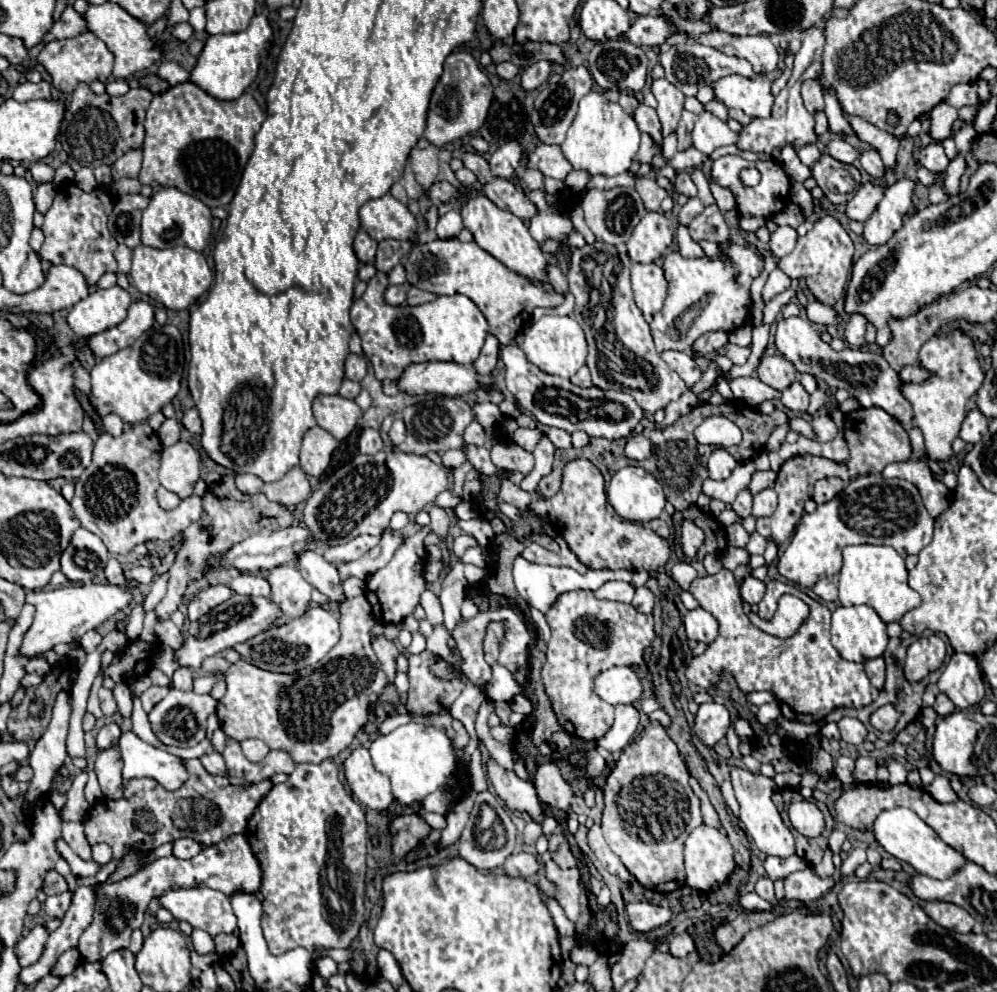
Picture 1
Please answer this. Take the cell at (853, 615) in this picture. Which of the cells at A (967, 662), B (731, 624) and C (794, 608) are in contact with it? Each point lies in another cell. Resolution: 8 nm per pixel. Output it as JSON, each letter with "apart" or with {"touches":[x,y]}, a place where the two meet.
{"A":"apart","B":{"touches":[835,647]},"C":"apart"}

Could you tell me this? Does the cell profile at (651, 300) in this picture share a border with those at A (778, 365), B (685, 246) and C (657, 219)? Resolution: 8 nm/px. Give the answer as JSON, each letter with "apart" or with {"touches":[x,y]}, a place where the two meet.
{"A":"apart","B":"apart","C":{"touches":[644,263]}}

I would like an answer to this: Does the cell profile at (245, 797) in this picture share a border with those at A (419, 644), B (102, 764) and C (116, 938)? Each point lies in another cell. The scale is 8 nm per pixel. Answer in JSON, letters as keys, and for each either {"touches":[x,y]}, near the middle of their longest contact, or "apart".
{"A":"apart","B":{"touches":[116,798]},"C":{"touches":[223,839]}}

